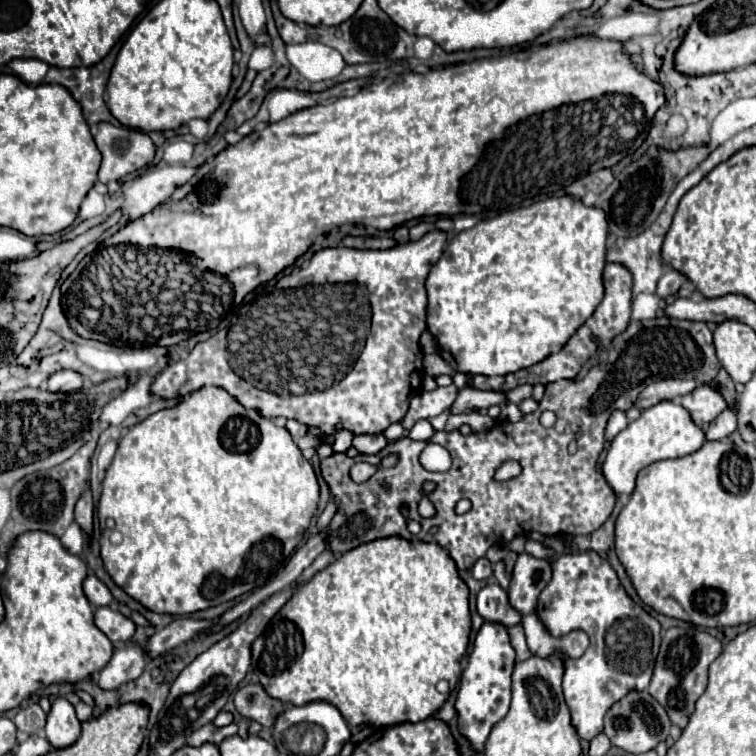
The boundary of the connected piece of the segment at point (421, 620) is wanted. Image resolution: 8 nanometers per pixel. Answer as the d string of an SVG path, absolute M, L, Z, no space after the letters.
M398 536L380 538L368 544L360 544L348 552L342 552L336 556L332 564L328 564L324 570L316 572L304 586L300 586L292 598L286 602L286 606L280 608L280 612L270 620L266 630L252 642L252 670L258 676L264 690L282 702L302 706L312 700L324 700L334 704L344 720L352 726L358 724L372 724L372 726L392 726L398 722L422 722L428 716L432 716L440 706L446 702L448 694L440 694L436 690L436 684L440 680L448 680L450 688L456 686L456 676L460 678L462 666L460 660L468 650L470 644L470 630L472 630L472 616L468 606L468 586L460 578L454 560L448 556L448 552L436 544L436 542L420 542L420 540L404 540Z

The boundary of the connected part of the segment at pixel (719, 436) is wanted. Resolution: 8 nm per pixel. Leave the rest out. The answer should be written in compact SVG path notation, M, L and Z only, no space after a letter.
M726 408L720 416L716 416L706 430L708 440L724 440L736 430L736 414L732 408Z

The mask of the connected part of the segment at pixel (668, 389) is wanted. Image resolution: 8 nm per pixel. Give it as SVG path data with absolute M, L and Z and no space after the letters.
M676 378L650 382L638 394L638 400L634 402L634 408L644 410L644 408L654 406L654 402L660 402L660 400L676 400L678 396L688 394L690 390L694 390L694 386L698 386L696 380L676 380Z

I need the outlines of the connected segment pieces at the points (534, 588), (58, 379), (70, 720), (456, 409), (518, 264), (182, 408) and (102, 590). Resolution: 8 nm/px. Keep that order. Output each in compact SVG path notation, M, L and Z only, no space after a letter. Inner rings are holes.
M526 552L518 554L508 588L510 606L522 616L534 614L538 596L544 590L544 586L550 582L550 578L552 578L552 570L548 560L534 558Z
M60 370L48 378L50 392L76 392L84 384L84 378L74 370Z
M56 698L46 720L46 738L54 748L66 748L80 736L80 720L66 698Z
M466 386L464 390L460 390L456 402L452 404L452 412L454 414L460 414L460 412L466 412L466 410L472 410L472 408L488 408L488 406L494 406L494 404L502 404L506 400L506 394L504 392L498 392L498 390L478 390L478 388L472 388L472 386Z
M570 194L508 210L478 222L472 230L454 234L426 278L426 326L436 338L438 354L456 372L468 376L504 376L560 352L604 298L602 272L606 264L606 236L608 222L604 210L584 206L582 200Z
M202 386L200 390L194 390L192 394L182 398L182 402L178 402L174 408L164 408L164 410L150 414L146 420L130 428L130 432L120 438L114 460L106 470L104 488L102 488L102 496L98 502L98 520L100 520L100 530L102 530L100 554L104 560L104 568L112 576L112 580L128 596L138 600L148 610L160 612L160 614L176 614L176 616L192 614L192 612L234 600L270 582L270 578L274 576L274 564L276 564L276 572L280 572L284 564L288 562L290 554L302 542L304 532L308 530L312 516L316 514L318 502L320 502L320 484L318 484L316 472L312 464L302 456L300 448L294 444L290 432L282 426L276 426L272 420L262 418L258 410L244 408L226 390L218 386ZM114 530L122 536L122 540L116 544L110 542L110 532Z
M90 574L90 576L84 580L84 594L86 594L86 598L90 600L90 604L92 604L94 608L108 606L108 604L112 602L110 590L108 590L94 574Z

